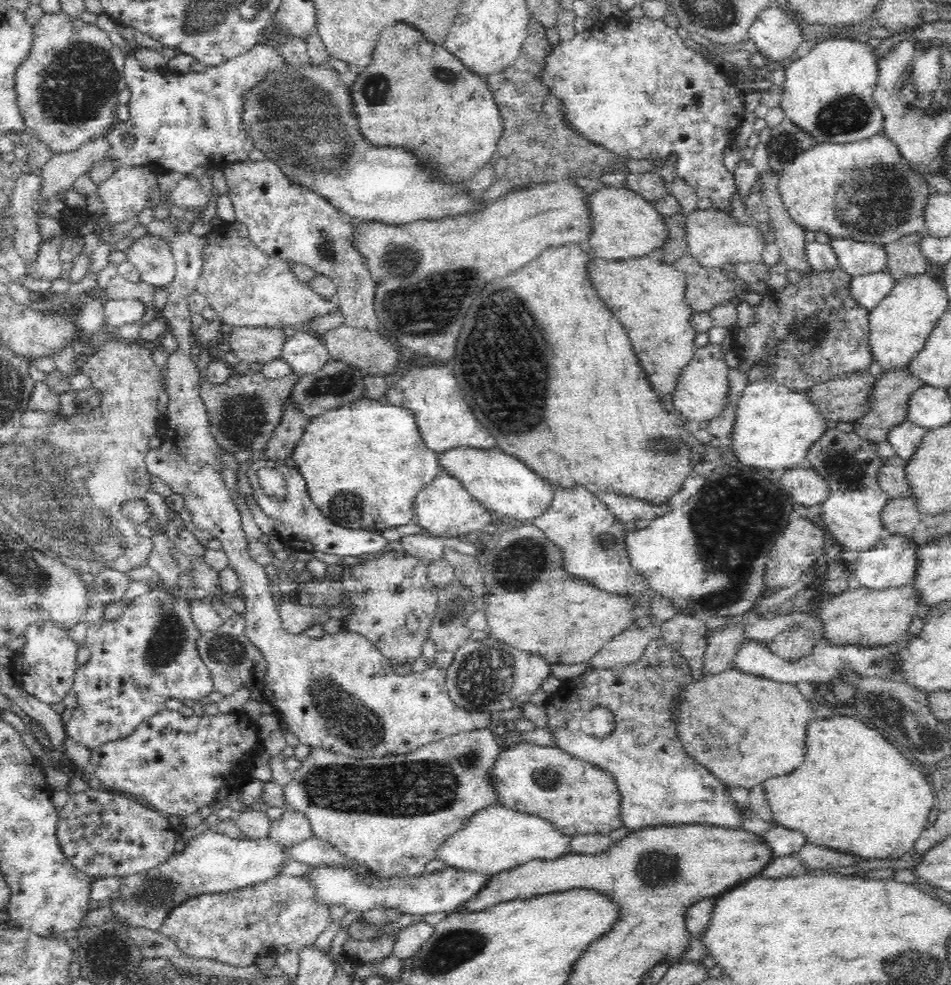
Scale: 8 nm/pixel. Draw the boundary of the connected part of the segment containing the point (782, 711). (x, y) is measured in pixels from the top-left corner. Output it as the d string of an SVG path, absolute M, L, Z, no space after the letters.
M730 666L721 671L706 671L698 680L680 683L673 692L670 710L677 739L685 751L728 786L748 788L764 782L772 774L786 774L804 760L807 724L813 718L810 700L798 691L796 683L780 682Z

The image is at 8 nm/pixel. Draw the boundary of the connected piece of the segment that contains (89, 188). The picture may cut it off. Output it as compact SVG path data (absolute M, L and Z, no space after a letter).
M122 165L118 167L116 172L106 181L100 185L95 185L89 174L77 176L71 184L71 188L86 197L100 194L104 204L106 204L107 218L115 223L124 222L134 215L142 211L146 202L150 200L154 206L159 202L158 189L156 188L156 176L154 172L150 171L148 166L138 165Z

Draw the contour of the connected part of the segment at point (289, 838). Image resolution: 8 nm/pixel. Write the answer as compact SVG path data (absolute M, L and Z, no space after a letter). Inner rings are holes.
M294 809L285 810L284 814L274 820L270 837L278 843L290 843L296 846L314 836L314 827L304 812Z

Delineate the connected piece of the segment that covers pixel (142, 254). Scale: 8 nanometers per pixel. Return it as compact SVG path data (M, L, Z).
M145 235L136 239L128 249L128 259L138 267L142 281L162 288L174 282L176 263L163 238Z

